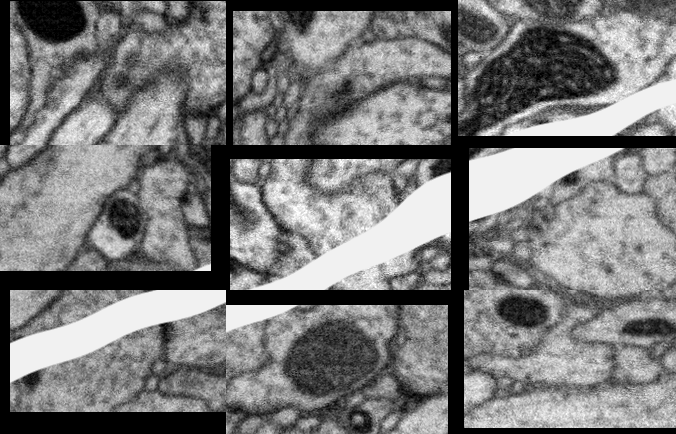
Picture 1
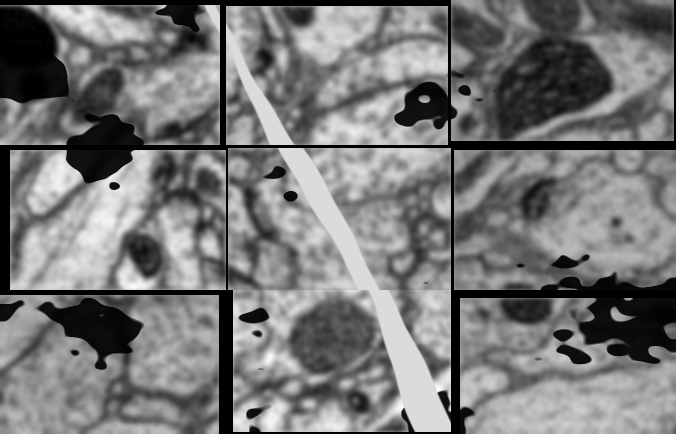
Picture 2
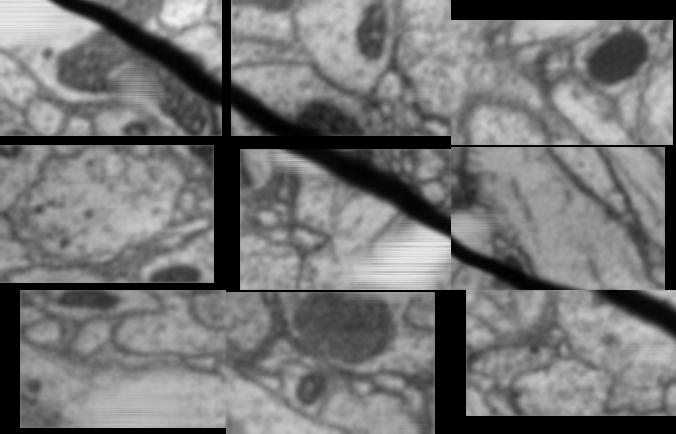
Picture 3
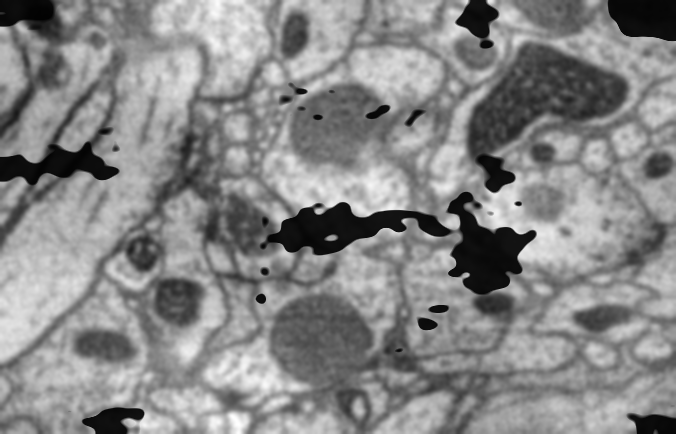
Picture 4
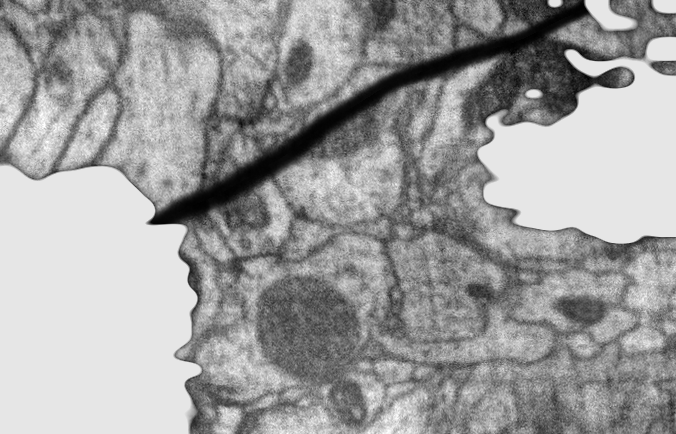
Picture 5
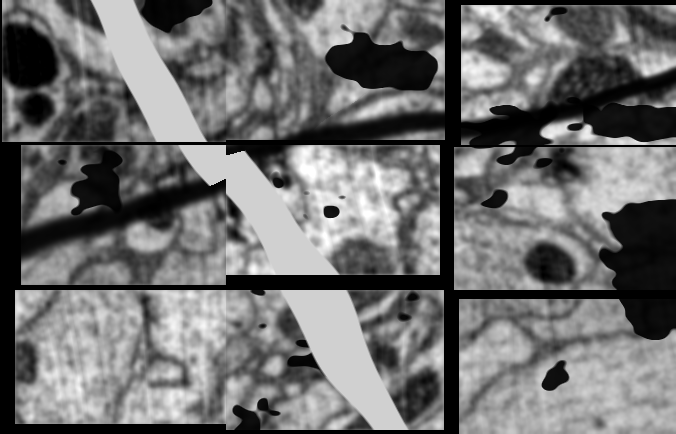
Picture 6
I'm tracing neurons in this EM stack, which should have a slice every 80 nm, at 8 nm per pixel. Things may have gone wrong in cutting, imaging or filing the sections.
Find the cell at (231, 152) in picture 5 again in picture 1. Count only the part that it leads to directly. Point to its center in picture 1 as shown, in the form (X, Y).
(254, 138)

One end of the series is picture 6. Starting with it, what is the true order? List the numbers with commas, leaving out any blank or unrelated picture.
6, 2, 1, 3, 4, 5

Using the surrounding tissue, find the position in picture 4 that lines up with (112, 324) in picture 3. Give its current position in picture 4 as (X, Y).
(589, 341)

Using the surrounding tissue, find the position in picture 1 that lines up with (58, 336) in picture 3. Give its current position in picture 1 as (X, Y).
(663, 366)

